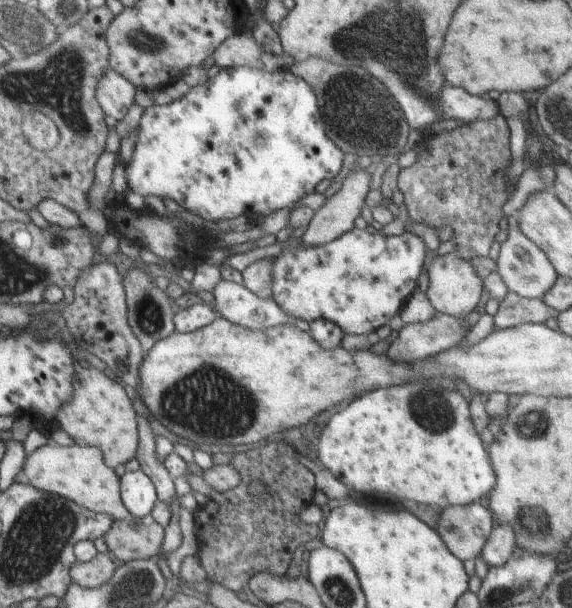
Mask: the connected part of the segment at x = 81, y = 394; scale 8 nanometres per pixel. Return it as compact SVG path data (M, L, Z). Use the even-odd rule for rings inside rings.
M90 366L80 368L73 378L73 398L57 412L57 422L77 446L94 446L101 450L105 464L116 468L136 458L138 450L138 419L133 401L122 382L109 378L103 371Z

